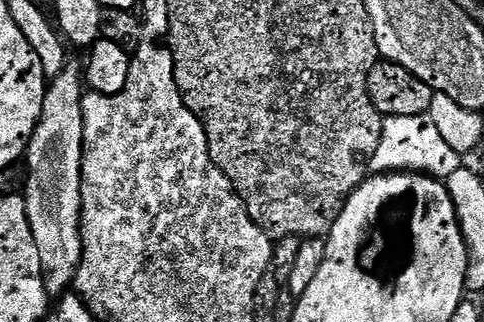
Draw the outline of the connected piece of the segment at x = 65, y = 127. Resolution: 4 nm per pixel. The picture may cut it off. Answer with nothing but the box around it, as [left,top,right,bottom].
[23,62,83,298]

